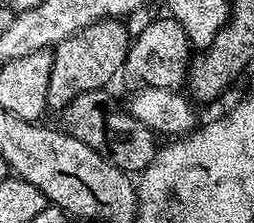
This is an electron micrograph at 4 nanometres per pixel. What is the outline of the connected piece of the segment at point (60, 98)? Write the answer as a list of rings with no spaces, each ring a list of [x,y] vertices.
[[[118,18],[102,19],[93,25],[83,27],[76,35],[62,39],[53,48],[53,69],[47,89],[47,106],[55,113],[62,112],[81,93],[98,91],[108,86],[107,82],[123,70],[127,49],[132,36],[127,35],[126,22]]]

